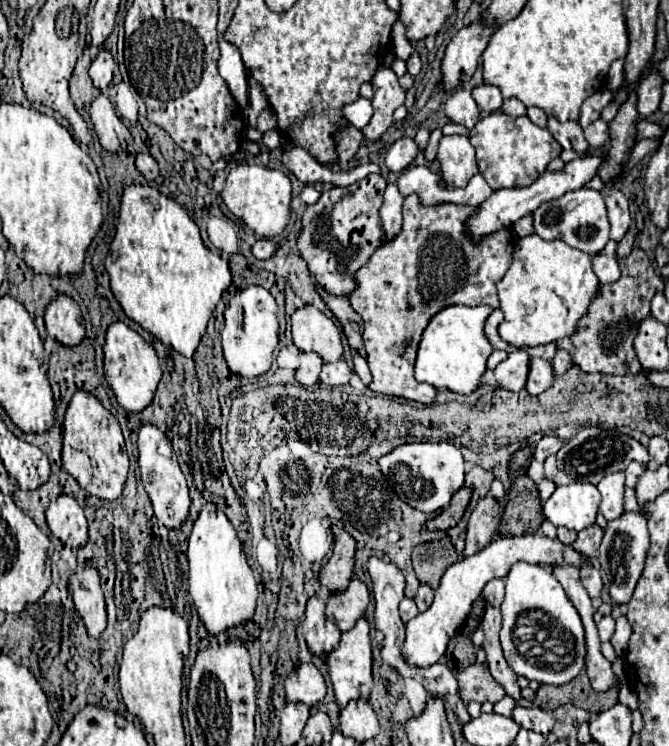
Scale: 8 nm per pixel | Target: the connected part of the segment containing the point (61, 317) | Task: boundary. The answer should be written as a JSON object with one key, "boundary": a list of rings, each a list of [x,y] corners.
{"boundary":[[[64,294],[56,296],[50,302],[50,306],[46,308],[46,314],[44,314],[44,322],[46,322],[48,334],[64,346],[74,348],[74,346],[82,344],[82,340],[86,338],[82,312],[80,312],[78,304]]]}

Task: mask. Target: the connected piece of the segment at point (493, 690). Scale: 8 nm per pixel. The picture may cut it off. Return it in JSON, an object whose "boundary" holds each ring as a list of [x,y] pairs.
{"boundary":[[[472,664],[458,674],[460,696],[464,702],[498,702],[506,696],[504,688],[492,678],[486,664]]]}

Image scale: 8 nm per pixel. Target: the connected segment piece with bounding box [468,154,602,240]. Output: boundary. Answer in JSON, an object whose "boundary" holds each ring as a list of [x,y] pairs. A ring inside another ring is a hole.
{"boundary":[[[586,154],[586,156],[582,156],[574,162],[568,162],[562,172],[548,172],[546,170],[544,174],[538,176],[538,180],[534,184],[530,184],[526,188],[502,188],[502,190],[492,192],[492,196],[476,208],[476,212],[472,214],[472,220],[468,220],[468,236],[472,236],[472,240],[482,240],[484,236],[488,236],[492,232],[498,232],[500,228],[512,226],[522,216],[532,214],[542,202],[560,198],[564,192],[582,188],[588,180],[592,180],[596,176],[600,162],[602,162],[600,154]]]}

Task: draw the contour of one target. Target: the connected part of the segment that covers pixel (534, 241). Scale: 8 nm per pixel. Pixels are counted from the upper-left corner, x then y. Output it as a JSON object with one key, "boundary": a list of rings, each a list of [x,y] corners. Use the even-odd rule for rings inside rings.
{"boundary":[[[530,234],[526,238],[520,238],[516,242],[512,262],[504,278],[498,282],[498,298],[500,298],[500,310],[504,312],[504,322],[500,324],[498,332],[502,340],[506,340],[514,348],[530,348],[548,344],[560,338],[566,338],[574,334],[578,320],[588,312],[588,304],[596,296],[600,288],[600,282],[596,274],[592,272],[592,256],[568,246],[562,240],[546,242],[538,234]]]}

